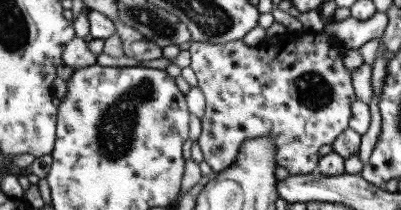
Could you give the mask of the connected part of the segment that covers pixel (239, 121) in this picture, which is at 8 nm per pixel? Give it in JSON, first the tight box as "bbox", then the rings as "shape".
{"bbox":[186,32,355,175],"shape":[[[284,32],[274,38],[272,56],[264,54],[264,48],[246,47],[242,40],[223,44],[190,42],[186,50],[188,65],[197,78],[197,86],[204,95],[205,111],[201,118],[201,131],[197,143],[212,174],[221,172],[234,160],[242,141],[247,138],[272,137],[277,166],[288,175],[311,174],[317,169],[318,148],[331,145],[347,127],[349,106],[355,99],[351,85],[351,71],[342,65],[345,47],[330,40],[324,32],[303,33],[292,36]]]}

